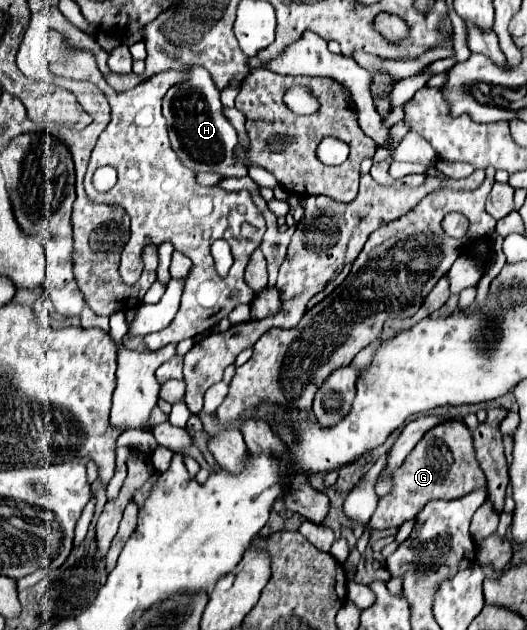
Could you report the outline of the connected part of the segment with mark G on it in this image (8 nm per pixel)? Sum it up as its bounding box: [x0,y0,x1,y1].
[357,421,487,553]

